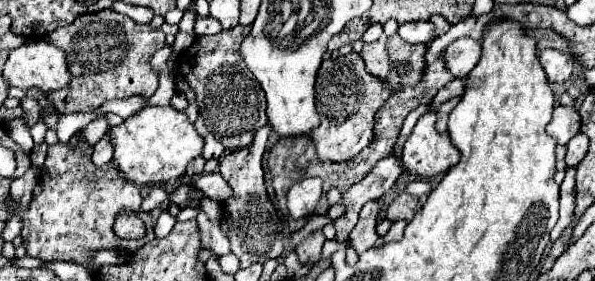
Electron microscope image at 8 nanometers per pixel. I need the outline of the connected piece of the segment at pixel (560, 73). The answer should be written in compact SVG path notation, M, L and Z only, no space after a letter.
M542 50L540 52L540 64L544 68L544 72L548 74L550 82L566 82L572 74L572 66L574 66L574 58L570 54L558 52L558 50Z

